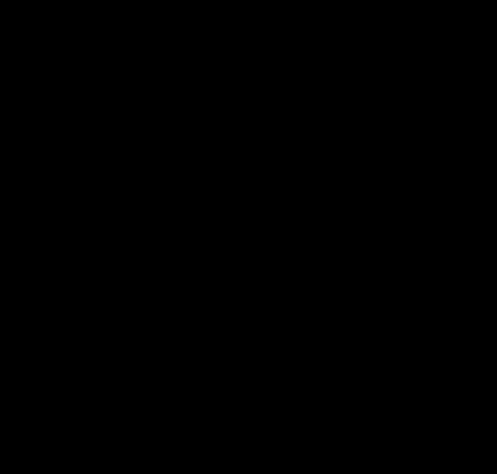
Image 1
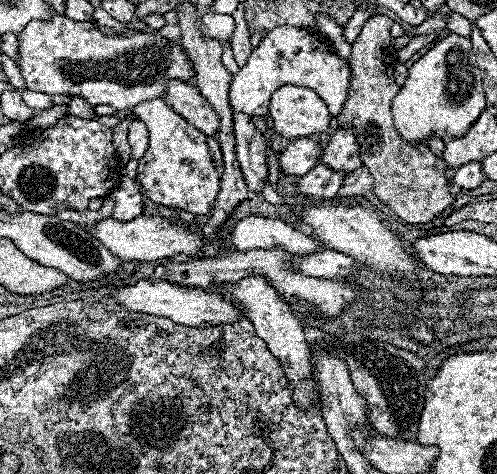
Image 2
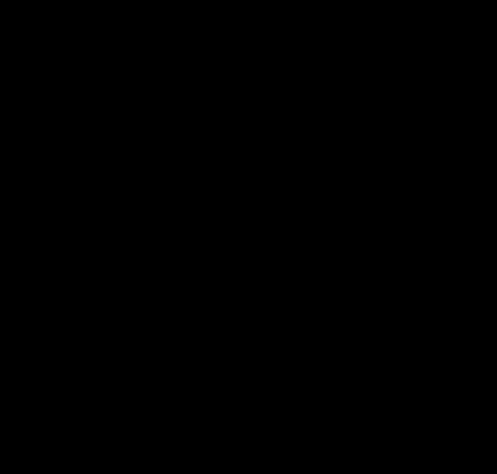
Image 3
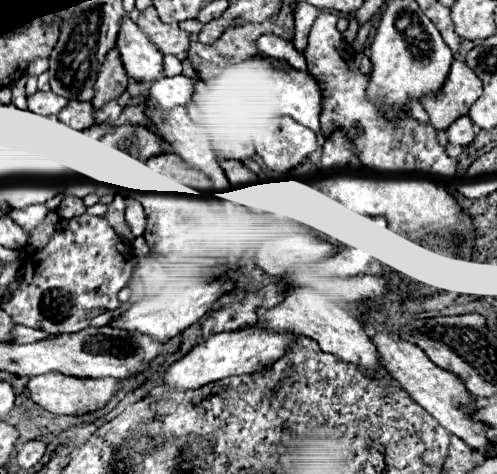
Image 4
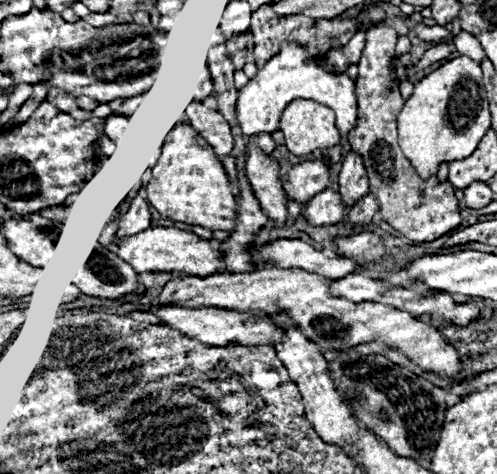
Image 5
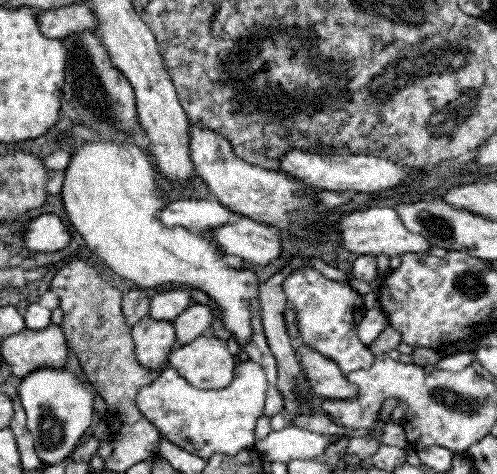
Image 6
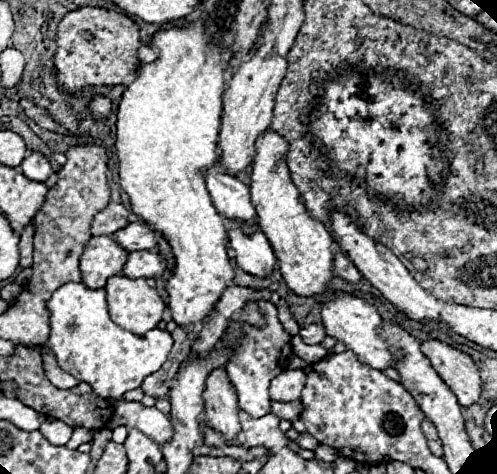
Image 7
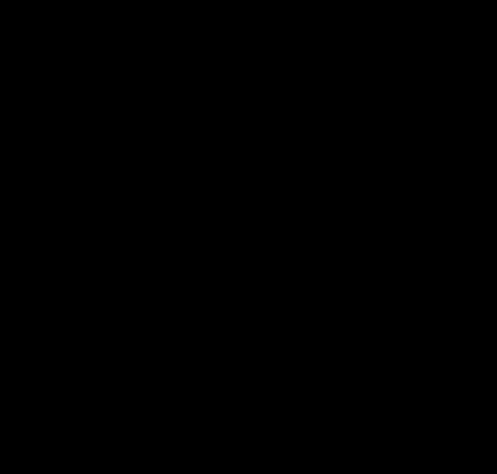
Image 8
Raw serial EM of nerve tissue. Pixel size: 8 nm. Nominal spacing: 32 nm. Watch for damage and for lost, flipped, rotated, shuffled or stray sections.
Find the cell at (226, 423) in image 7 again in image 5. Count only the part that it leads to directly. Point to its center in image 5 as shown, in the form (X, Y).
(209, 123)

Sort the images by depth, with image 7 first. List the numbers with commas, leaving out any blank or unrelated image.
7, 6, 4, 2, 5

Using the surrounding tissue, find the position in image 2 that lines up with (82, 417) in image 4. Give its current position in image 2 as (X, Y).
(15, 292)

